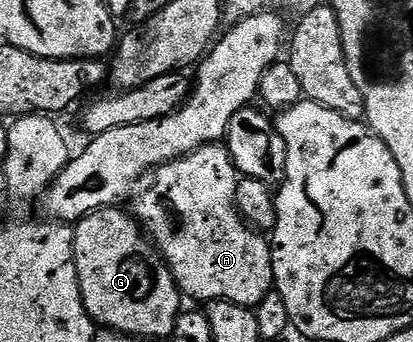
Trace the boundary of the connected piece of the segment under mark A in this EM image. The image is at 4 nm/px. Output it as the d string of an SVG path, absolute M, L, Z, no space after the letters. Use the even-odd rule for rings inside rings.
M220 145L202 146L186 157L157 167L151 179L152 184L135 196L134 218L142 225L153 248L168 266L181 296L237 303L240 307L255 309L274 287L272 248L261 232L240 218L240 212L236 209L238 172L227 150Z

